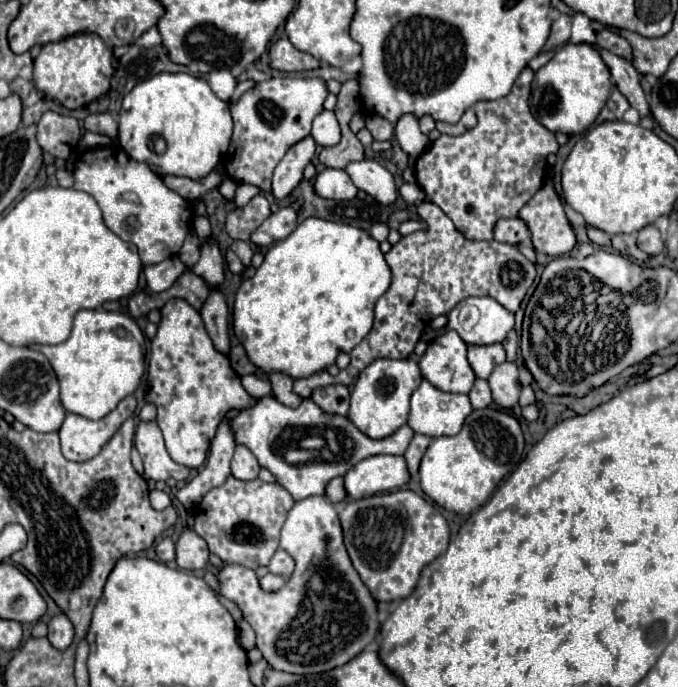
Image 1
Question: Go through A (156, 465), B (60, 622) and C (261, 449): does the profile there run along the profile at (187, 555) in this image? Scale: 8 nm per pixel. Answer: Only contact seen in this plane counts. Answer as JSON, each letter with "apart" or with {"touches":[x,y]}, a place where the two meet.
{"A":"apart","B":"apart","C":"apart"}

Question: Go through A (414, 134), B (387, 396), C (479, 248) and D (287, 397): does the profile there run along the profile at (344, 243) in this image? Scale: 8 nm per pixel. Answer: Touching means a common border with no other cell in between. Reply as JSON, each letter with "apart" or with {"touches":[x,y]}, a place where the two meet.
{"A":"apart","B":"apart","C":{"touches":[375,304]},"D":{"touches":[280,372]}}

